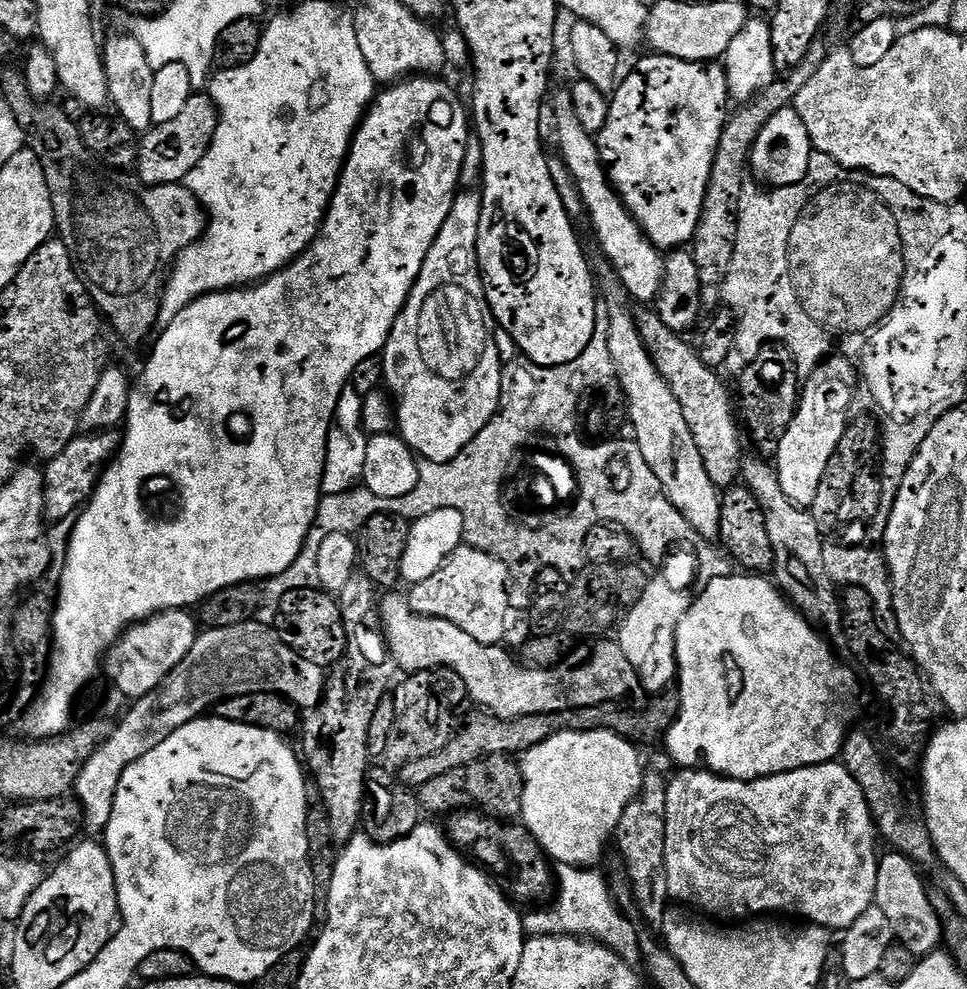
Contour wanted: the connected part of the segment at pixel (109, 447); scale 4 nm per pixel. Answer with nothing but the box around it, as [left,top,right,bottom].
[44,430,118,521]

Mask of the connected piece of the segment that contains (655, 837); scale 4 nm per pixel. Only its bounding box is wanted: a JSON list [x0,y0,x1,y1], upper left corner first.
[614,771,670,925]

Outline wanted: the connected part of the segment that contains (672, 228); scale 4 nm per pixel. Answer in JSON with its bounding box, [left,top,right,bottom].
[595,54,729,250]

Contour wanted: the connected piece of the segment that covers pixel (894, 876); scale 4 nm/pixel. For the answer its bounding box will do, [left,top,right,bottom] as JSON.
[875,850,942,958]

